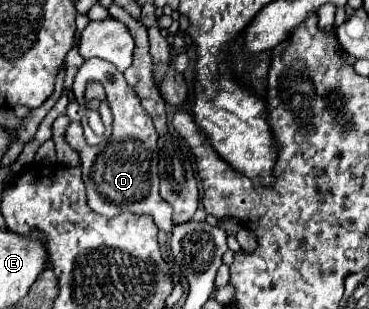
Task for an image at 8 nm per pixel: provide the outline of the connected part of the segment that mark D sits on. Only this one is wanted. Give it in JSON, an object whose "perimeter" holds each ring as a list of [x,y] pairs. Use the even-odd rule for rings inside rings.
{"perimeter":[[[102,59],[84,61],[72,86],[75,98],[83,98],[81,91],[85,90],[90,80],[100,81],[104,85],[114,121],[112,135],[108,137],[108,141],[102,141],[100,145],[86,145],[80,123],[70,123],[66,131],[66,141],[74,151],[78,151],[82,161],[82,179],[86,185],[88,207],[92,207],[92,211],[104,217],[116,217],[122,211],[134,215],[150,215],[154,217],[158,229],[170,233],[174,227],[172,209],[170,203],[162,201],[158,193],[158,133],[154,129],[152,117],[142,109],[134,89],[124,81],[124,75],[114,65],[108,65]]]}

